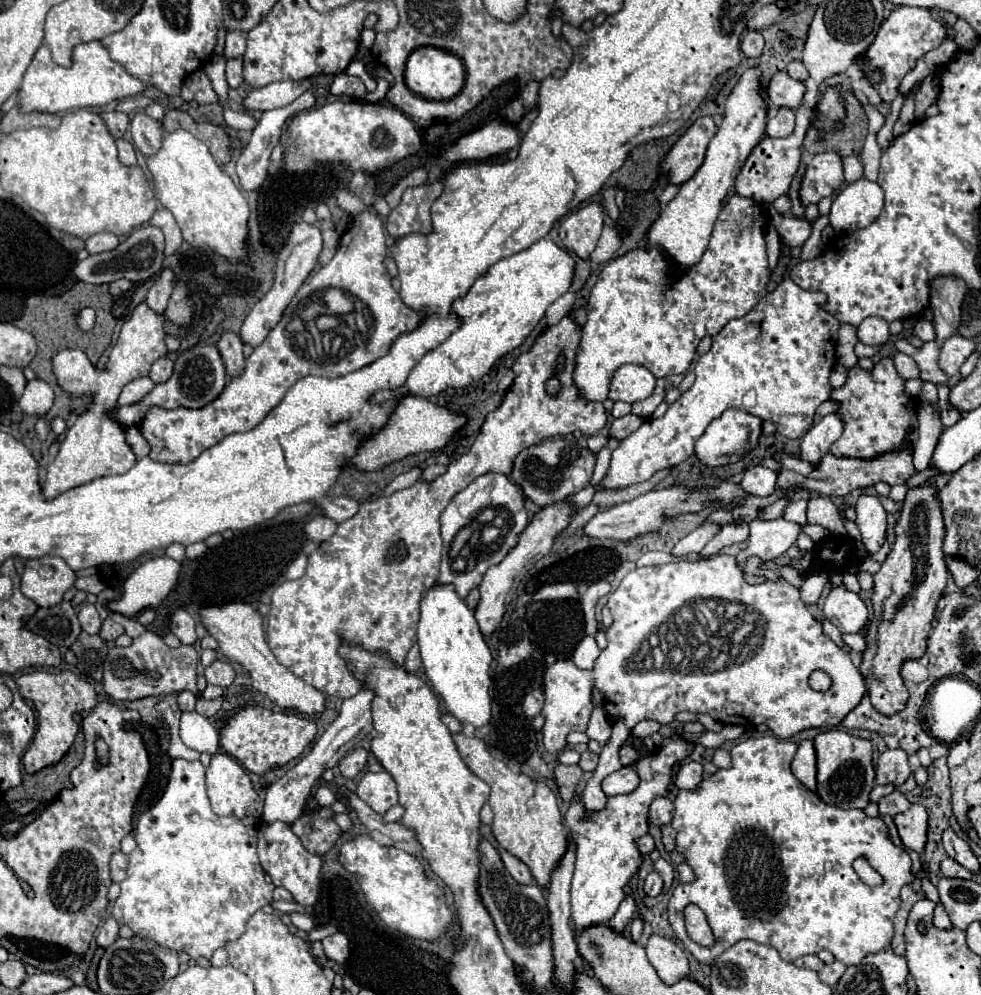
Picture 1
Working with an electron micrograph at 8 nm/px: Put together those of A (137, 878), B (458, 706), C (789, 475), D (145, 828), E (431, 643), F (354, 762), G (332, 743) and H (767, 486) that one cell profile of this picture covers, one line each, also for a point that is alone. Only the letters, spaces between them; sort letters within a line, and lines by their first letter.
A D
B E
C
F
G
H

